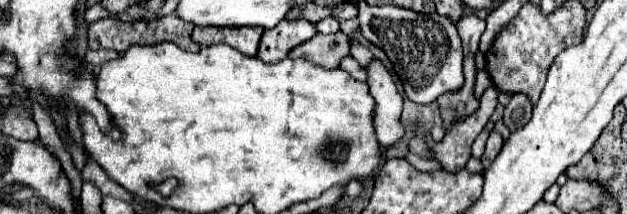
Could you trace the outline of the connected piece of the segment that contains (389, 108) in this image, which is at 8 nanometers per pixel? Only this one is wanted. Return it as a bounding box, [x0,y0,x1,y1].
[366,59,404,147]

